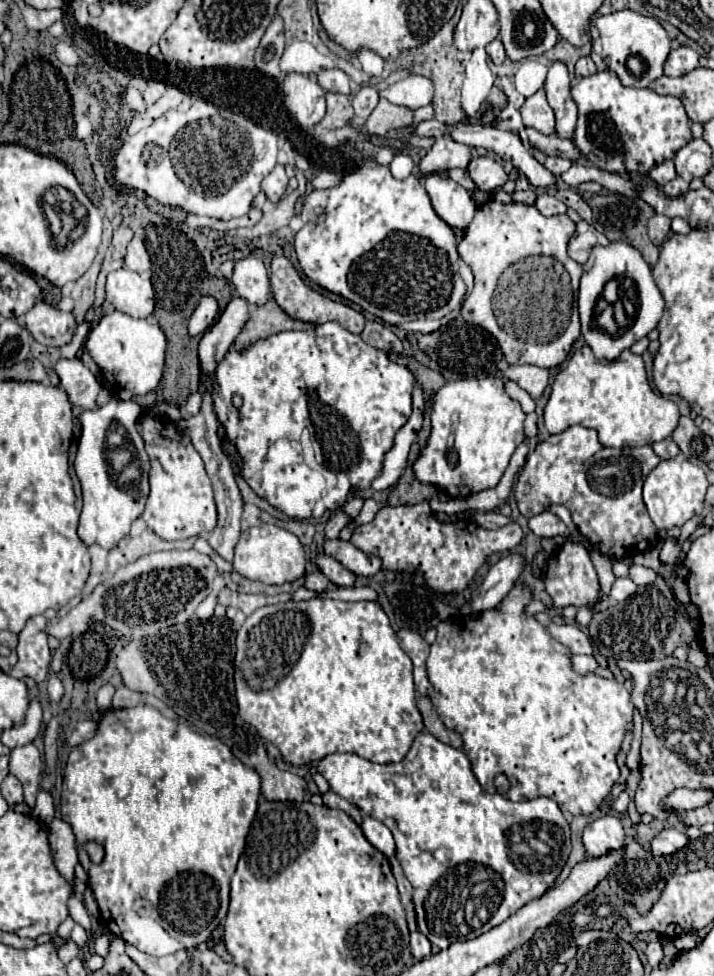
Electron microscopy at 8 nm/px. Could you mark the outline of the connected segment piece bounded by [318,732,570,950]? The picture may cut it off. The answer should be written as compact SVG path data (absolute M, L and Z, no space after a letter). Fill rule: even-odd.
M420 732L410 748L410 752L404 756L402 762L398 764L388 764L388 766L380 766L380 764L374 764L370 760L364 760L356 754L330 754L326 756L324 760L320 760L318 764L318 772L328 780L330 784L330 790L336 792L338 796L346 798L348 802L352 802L354 806L358 806L362 812L366 812L368 816L372 818L378 818L380 822L384 822L394 840L396 840L396 858L400 862L404 876L408 878L408 882L412 884L414 888L414 894L412 894L412 900L414 900L414 908L416 908L416 922L418 922L418 928L420 932L438 948L448 948L452 942L456 940L470 940L470 938L476 938L484 932L488 932L490 928L502 924L510 914L514 914L520 906L524 906L528 900L532 898L538 898L542 896L552 884L554 880L558 878L558 874L562 872L564 864L566 864L566 858L570 854L570 826L568 822L564 820L558 804L546 796L540 796L540 798L532 798L532 800L524 800L524 802L518 802L514 804L512 800L500 796L500 794L488 794L482 790L482 786L478 784L472 768L470 768L470 760L466 758L466 754L462 750L456 750L452 746L446 746L442 744L438 738L434 738L430 732ZM532 840L538 840L540 848L530 846Z

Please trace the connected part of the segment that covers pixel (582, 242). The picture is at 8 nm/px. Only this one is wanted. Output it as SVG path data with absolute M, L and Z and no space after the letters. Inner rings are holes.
M582 220L582 222L578 222L576 234L568 244L568 254L570 254L572 260L584 264L588 260L588 254L590 254L592 246L596 246L596 244L606 246L608 238L604 234L600 234L598 230L594 230L594 226L590 226L588 222Z

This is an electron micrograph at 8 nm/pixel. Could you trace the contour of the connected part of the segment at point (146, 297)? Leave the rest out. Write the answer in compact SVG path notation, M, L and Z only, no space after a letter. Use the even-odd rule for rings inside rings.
M120 268L108 274L106 300L118 312L134 318L146 318L154 312L152 282L128 268Z

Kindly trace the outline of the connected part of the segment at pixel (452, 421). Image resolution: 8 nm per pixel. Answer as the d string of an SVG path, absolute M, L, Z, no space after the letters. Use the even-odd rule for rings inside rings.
M462 378L438 388L432 404L432 432L420 448L412 470L418 482L432 484L452 498L494 488L516 446L524 440L524 418L520 404L504 390L500 378Z

